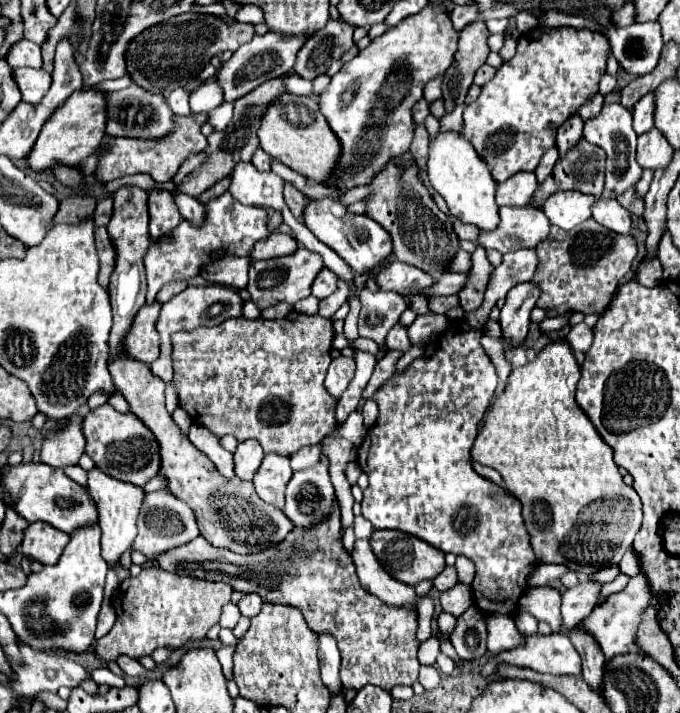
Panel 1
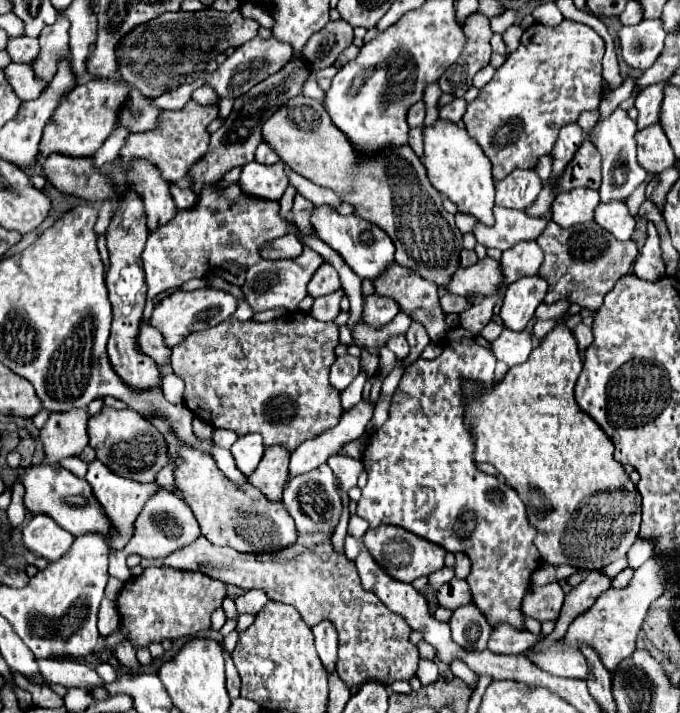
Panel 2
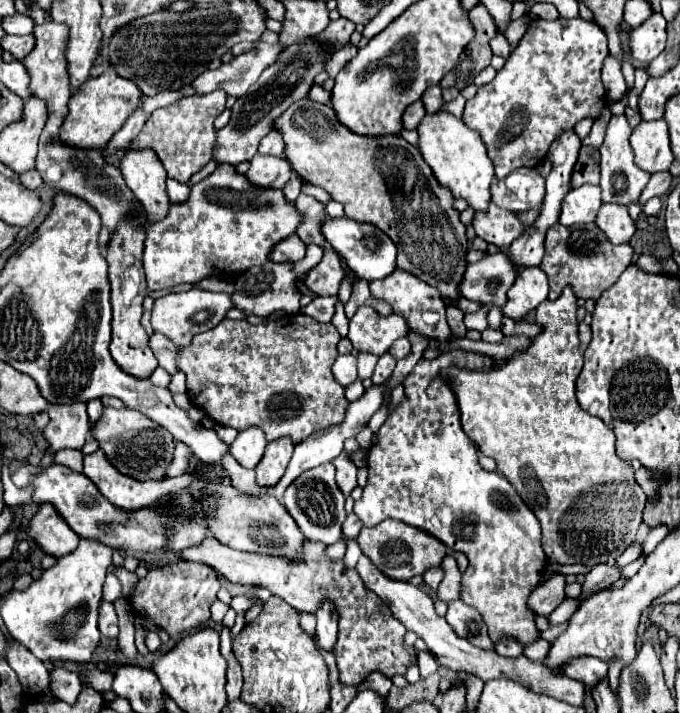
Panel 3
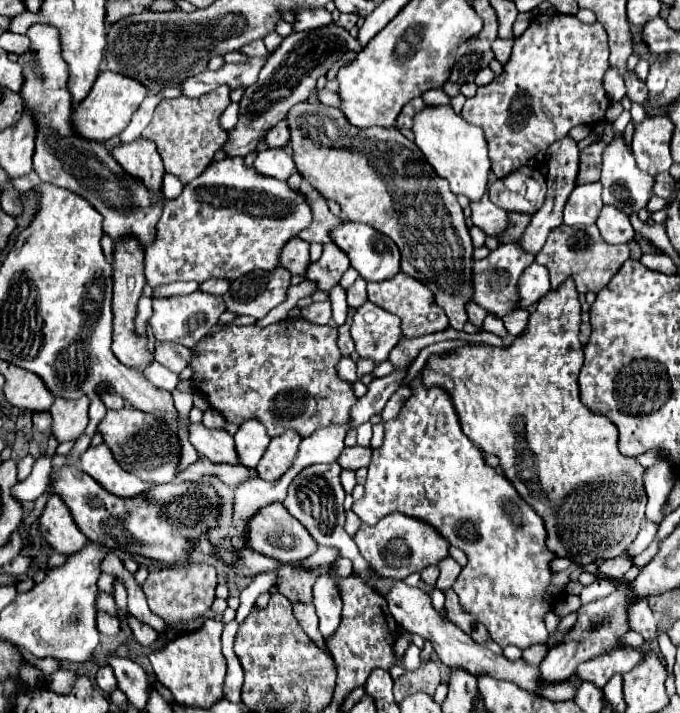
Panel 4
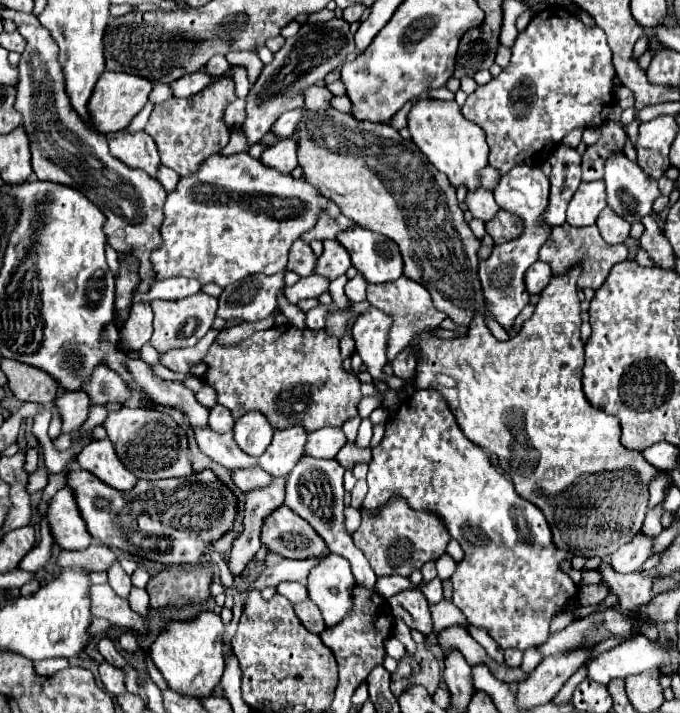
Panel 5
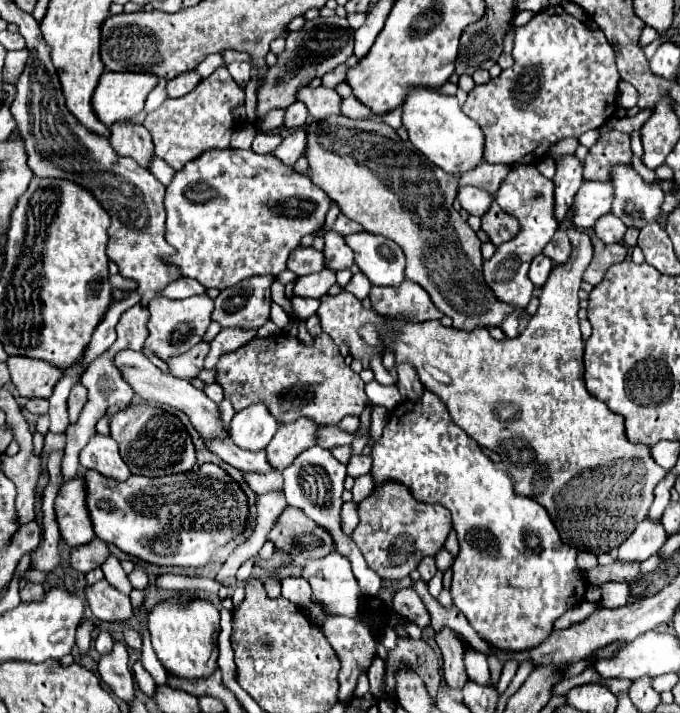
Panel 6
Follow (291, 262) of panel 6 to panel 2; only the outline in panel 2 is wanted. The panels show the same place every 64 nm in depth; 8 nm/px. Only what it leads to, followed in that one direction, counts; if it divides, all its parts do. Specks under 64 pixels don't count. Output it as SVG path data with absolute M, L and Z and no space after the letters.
M290 232L290 234L270 242L270 246L266 246L266 250L262 250L262 258L266 258L266 260L298 258L302 254L302 248L304 248L304 244L296 236L296 232Z

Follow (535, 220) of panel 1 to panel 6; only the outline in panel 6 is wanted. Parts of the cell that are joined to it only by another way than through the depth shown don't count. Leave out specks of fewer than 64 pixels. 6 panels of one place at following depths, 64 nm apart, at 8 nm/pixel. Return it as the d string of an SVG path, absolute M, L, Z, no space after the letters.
M460 186L458 188L458 200L460 200L460 206L464 210L468 210L468 214L482 216L490 208L492 194L488 194L486 190L474 188L474 186Z

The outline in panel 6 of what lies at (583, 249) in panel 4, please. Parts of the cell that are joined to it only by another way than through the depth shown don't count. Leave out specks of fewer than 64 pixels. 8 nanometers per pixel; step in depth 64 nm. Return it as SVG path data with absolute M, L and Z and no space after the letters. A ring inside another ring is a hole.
M562 224L560 228L558 228L558 232L554 234L554 238L546 244L546 248L544 248L544 254L548 256L548 258L552 258L554 260L554 264L562 264L562 262L566 262L566 258L570 256L570 242L568 242L568 238L566 238L566 224ZM586 230L592 238L592 244L594 244L594 258L590 262L590 266L586 268L584 272L584 280L590 282L592 286L596 286L598 282L602 282L606 270L612 266L612 264L618 264L626 258L626 246L624 244L604 244L602 240L598 240L594 236L594 230Z

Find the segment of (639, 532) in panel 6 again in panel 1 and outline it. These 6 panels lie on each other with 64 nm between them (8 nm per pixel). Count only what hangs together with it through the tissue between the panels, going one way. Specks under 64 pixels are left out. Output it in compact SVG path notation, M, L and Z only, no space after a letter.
M590 578L562 594L562 632L568 634L582 618L586 618L586 614L590 614L594 602L600 598L602 586L602 582Z

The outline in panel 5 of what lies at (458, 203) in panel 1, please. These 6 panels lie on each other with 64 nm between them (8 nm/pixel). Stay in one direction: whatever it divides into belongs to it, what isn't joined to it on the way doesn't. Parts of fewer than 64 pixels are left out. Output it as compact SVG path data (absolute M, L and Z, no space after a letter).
M418 98L408 112L408 130L412 134L412 142L438 170L442 170L442 174L450 178L452 186L464 184L468 190L480 186L478 170L488 164L486 134L478 124L462 118L456 100Z

